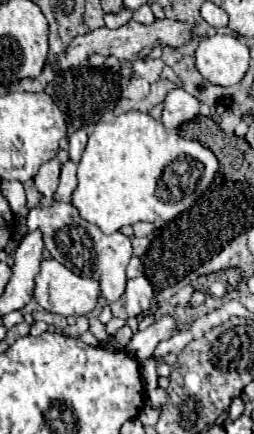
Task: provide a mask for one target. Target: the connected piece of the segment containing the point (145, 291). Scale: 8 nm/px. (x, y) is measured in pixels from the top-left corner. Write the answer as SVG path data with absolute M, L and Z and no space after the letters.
M144 275L128 279L124 291L124 303L126 303L126 313L130 317L142 317L144 313L148 313L152 303L152 287Z

